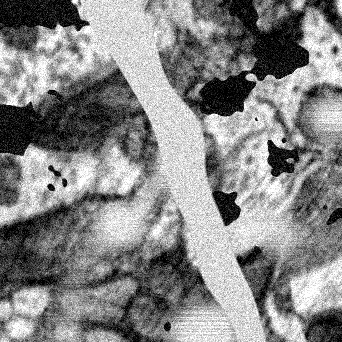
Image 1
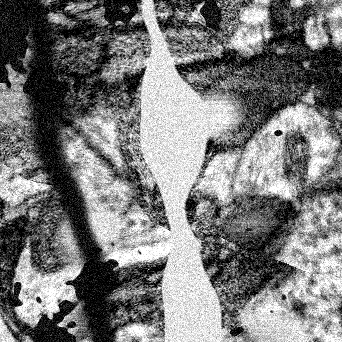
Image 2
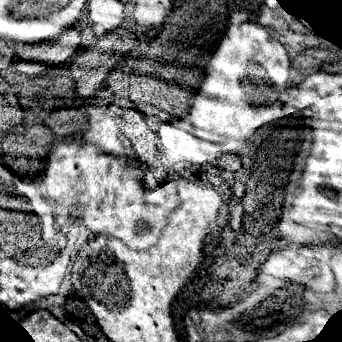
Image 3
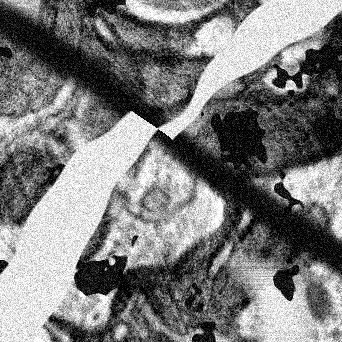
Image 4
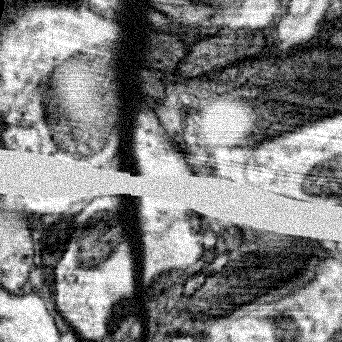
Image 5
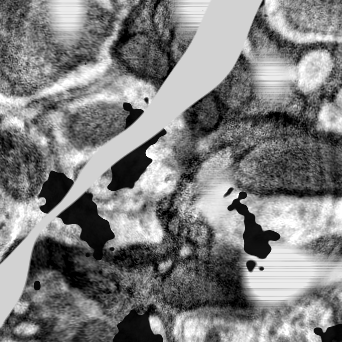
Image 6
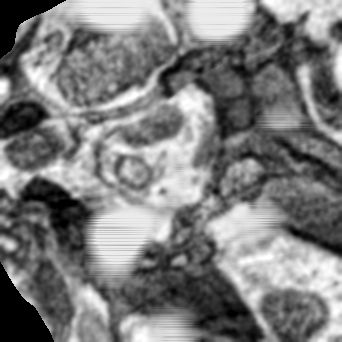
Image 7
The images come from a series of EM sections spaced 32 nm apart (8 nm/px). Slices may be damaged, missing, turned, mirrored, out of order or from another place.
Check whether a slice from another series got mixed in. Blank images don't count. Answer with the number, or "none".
none

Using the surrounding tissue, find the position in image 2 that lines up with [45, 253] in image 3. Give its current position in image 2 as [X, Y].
[8, 153]

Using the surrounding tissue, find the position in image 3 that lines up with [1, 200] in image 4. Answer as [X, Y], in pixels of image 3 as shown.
[107, 302]

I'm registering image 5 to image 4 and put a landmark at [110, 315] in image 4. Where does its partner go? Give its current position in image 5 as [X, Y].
[103, 334]

